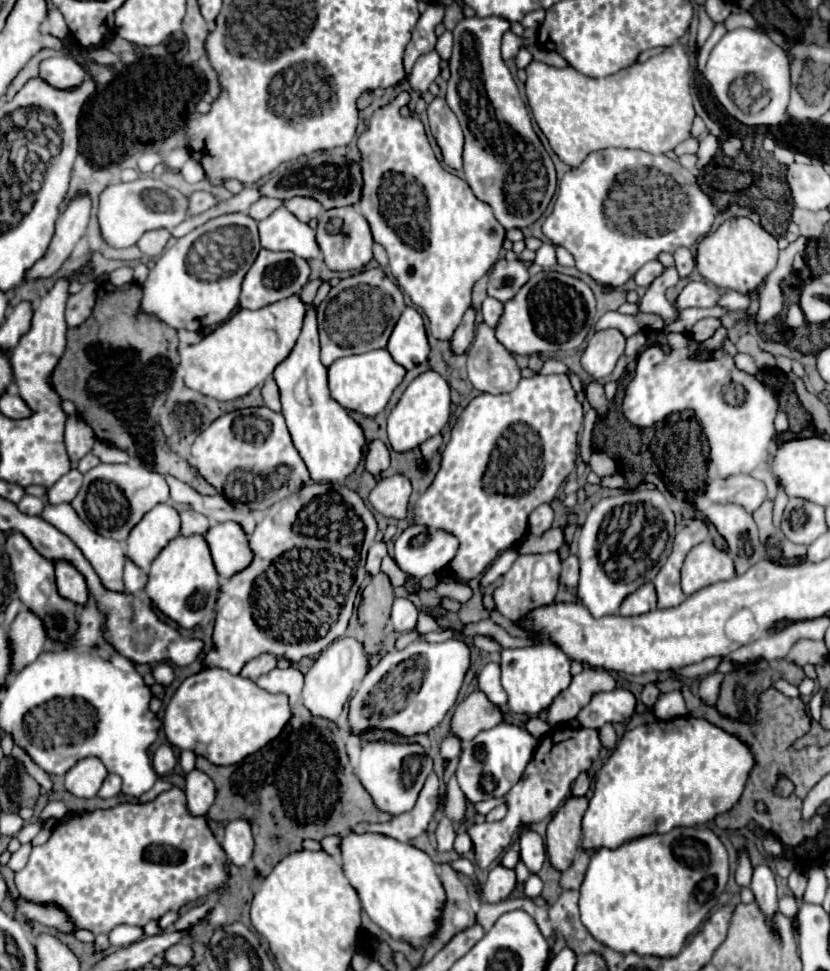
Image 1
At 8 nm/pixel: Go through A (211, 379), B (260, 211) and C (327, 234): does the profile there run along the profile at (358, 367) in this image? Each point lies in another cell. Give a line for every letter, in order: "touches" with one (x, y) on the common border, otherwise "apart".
A: apart
B: apart
C: apart

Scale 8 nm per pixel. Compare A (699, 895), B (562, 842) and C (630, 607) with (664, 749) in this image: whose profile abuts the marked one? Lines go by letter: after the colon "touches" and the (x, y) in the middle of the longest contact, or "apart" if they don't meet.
A: touches (646, 834)
B: touches (581, 825)
C: apart

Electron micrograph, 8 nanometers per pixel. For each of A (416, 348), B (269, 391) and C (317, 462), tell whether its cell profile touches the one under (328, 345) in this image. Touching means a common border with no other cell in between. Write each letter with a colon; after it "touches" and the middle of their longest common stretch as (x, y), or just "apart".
A: touches (394, 326)
B: apart
C: touches (319, 340)

